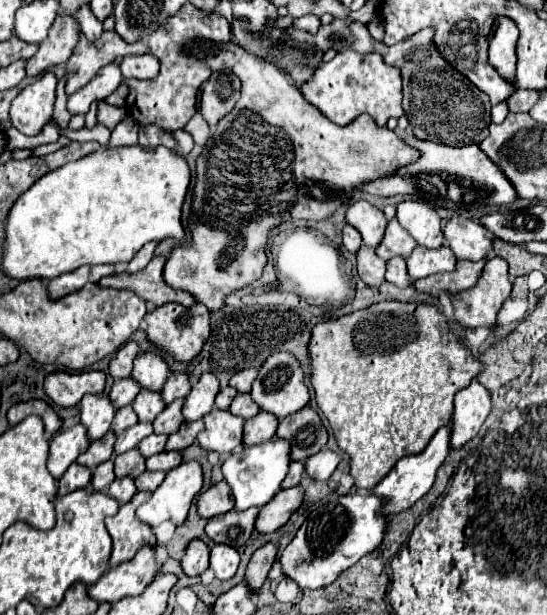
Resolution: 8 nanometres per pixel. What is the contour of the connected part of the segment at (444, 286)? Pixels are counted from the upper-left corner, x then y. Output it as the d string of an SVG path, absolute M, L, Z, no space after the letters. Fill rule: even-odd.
M458 260L456 268L446 274L434 274L428 278L422 278L416 282L416 288L420 292L428 292L432 296L438 296L438 292L462 292L474 286L474 280L478 280L478 274L482 272L482 266L486 260Z

